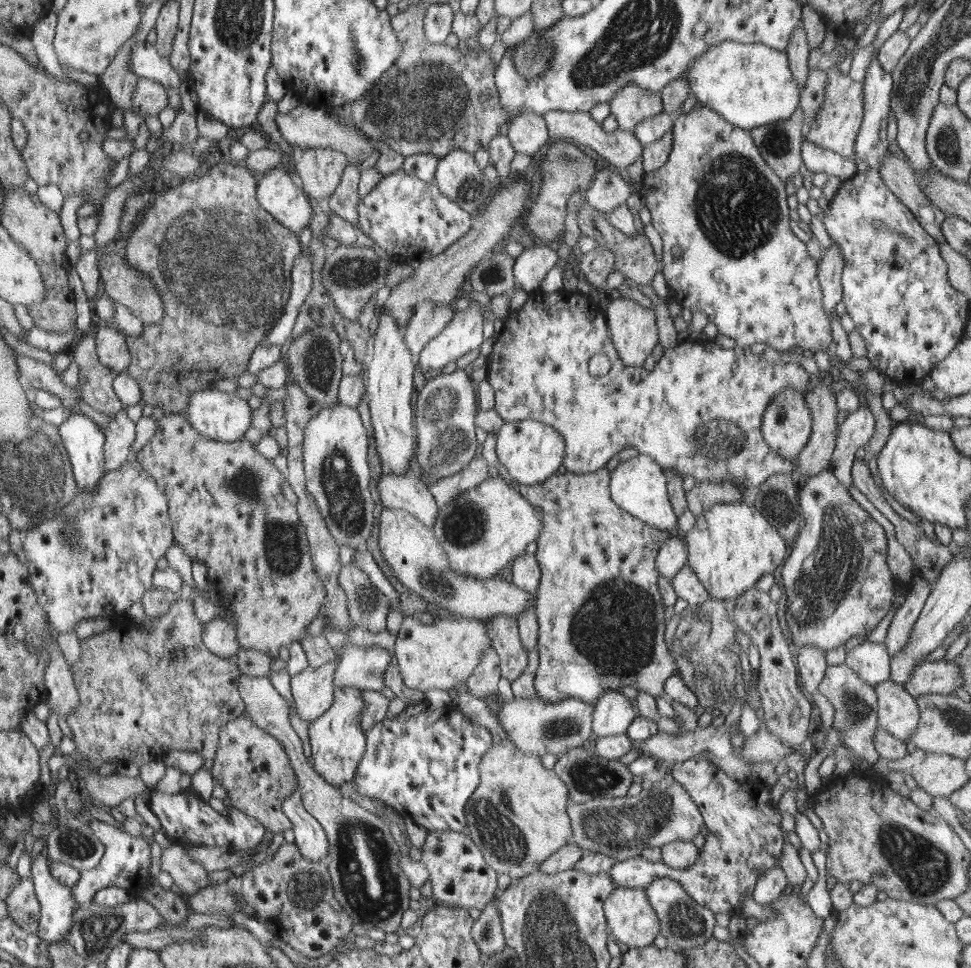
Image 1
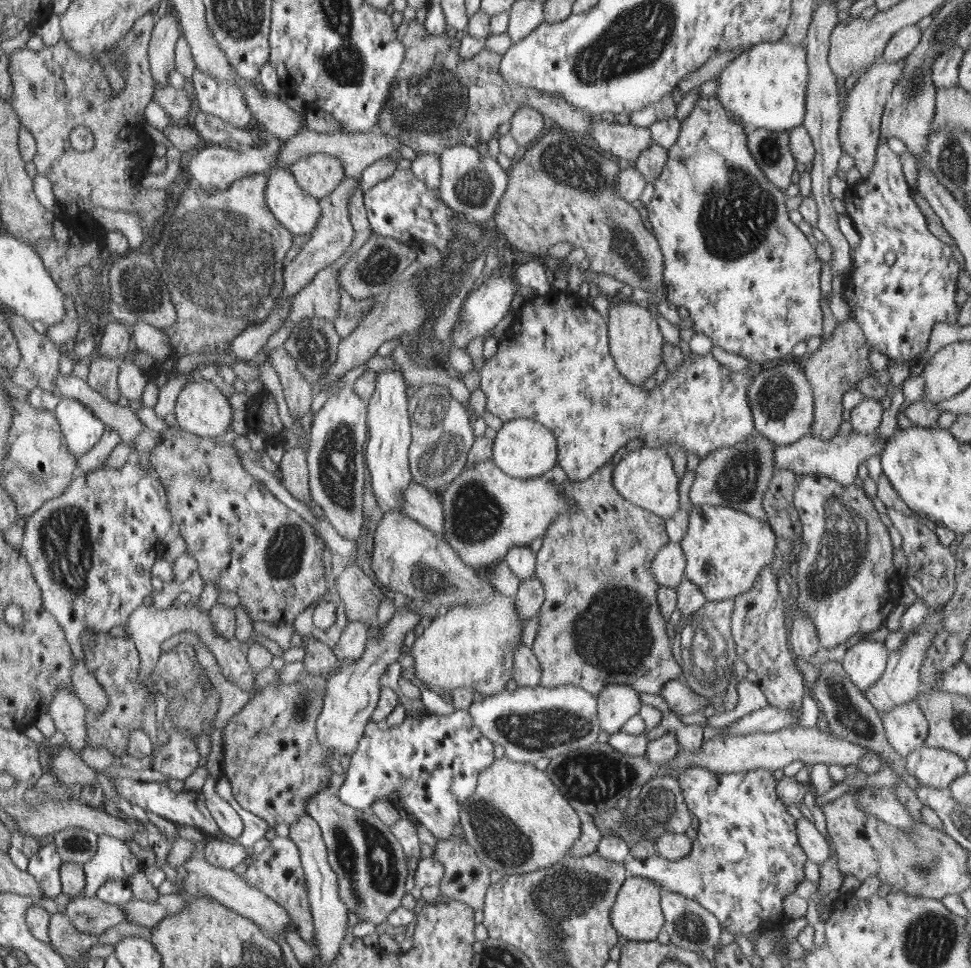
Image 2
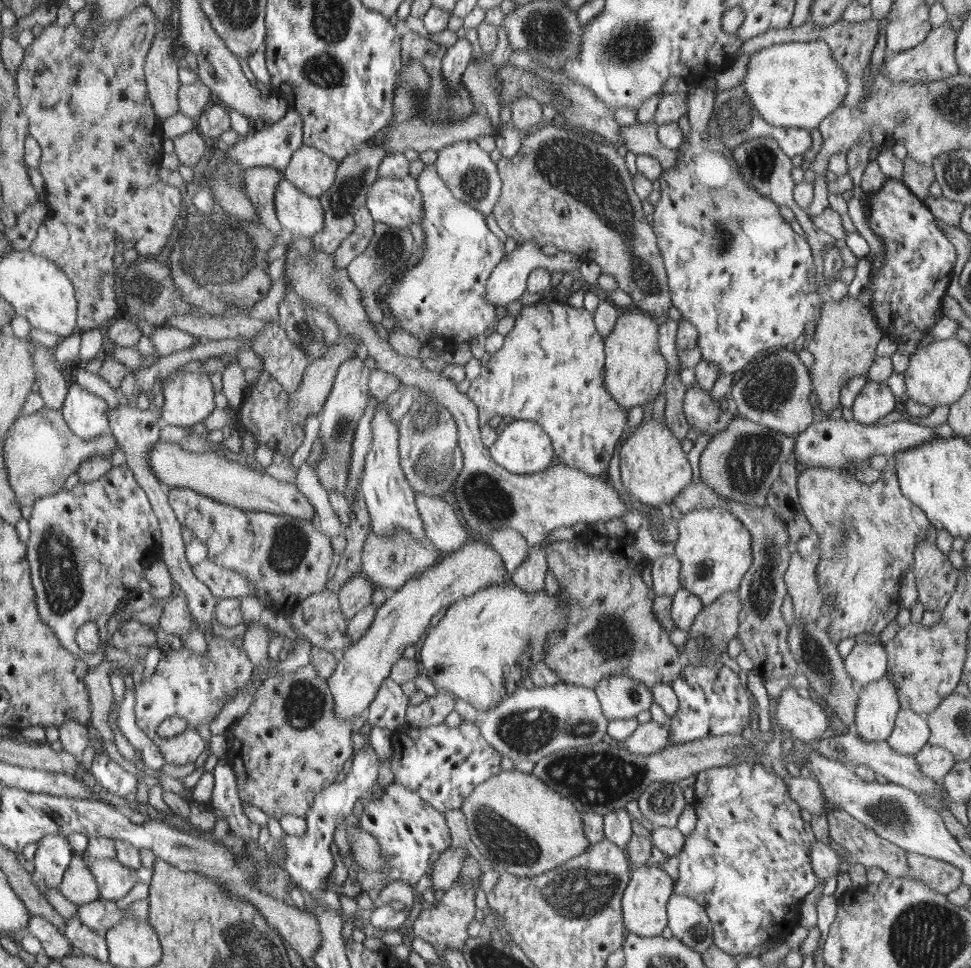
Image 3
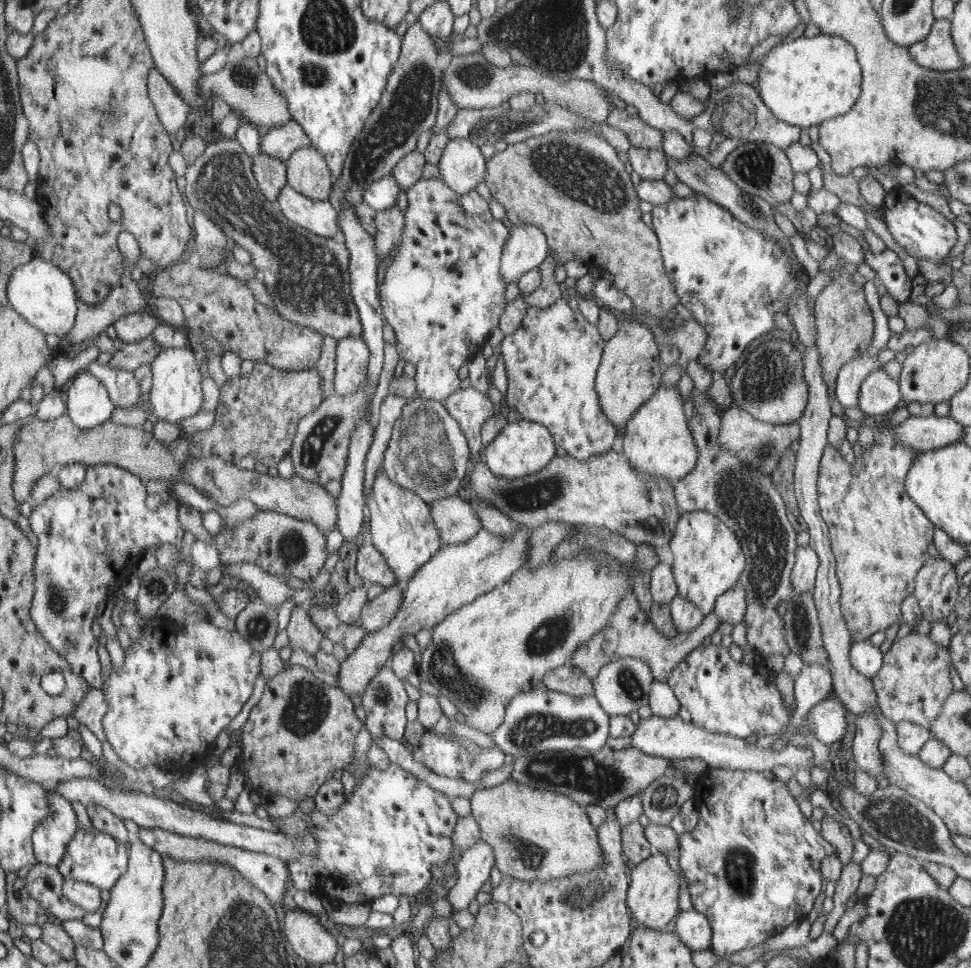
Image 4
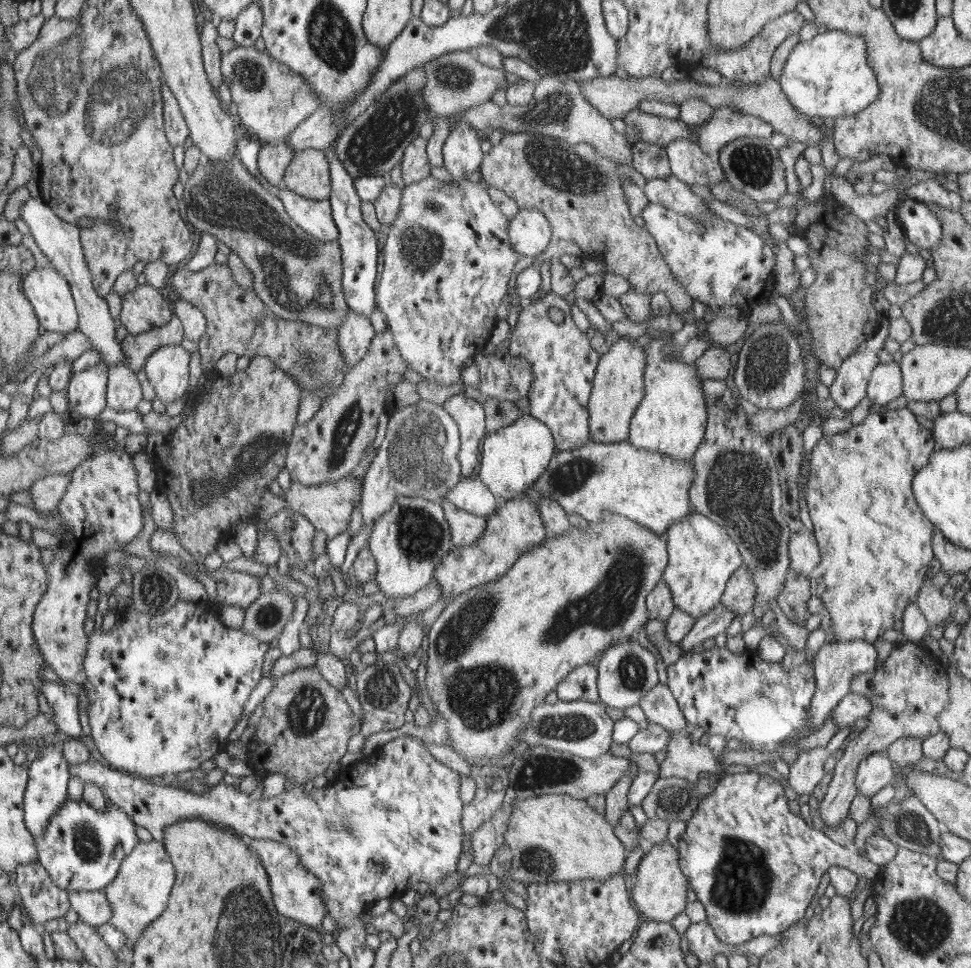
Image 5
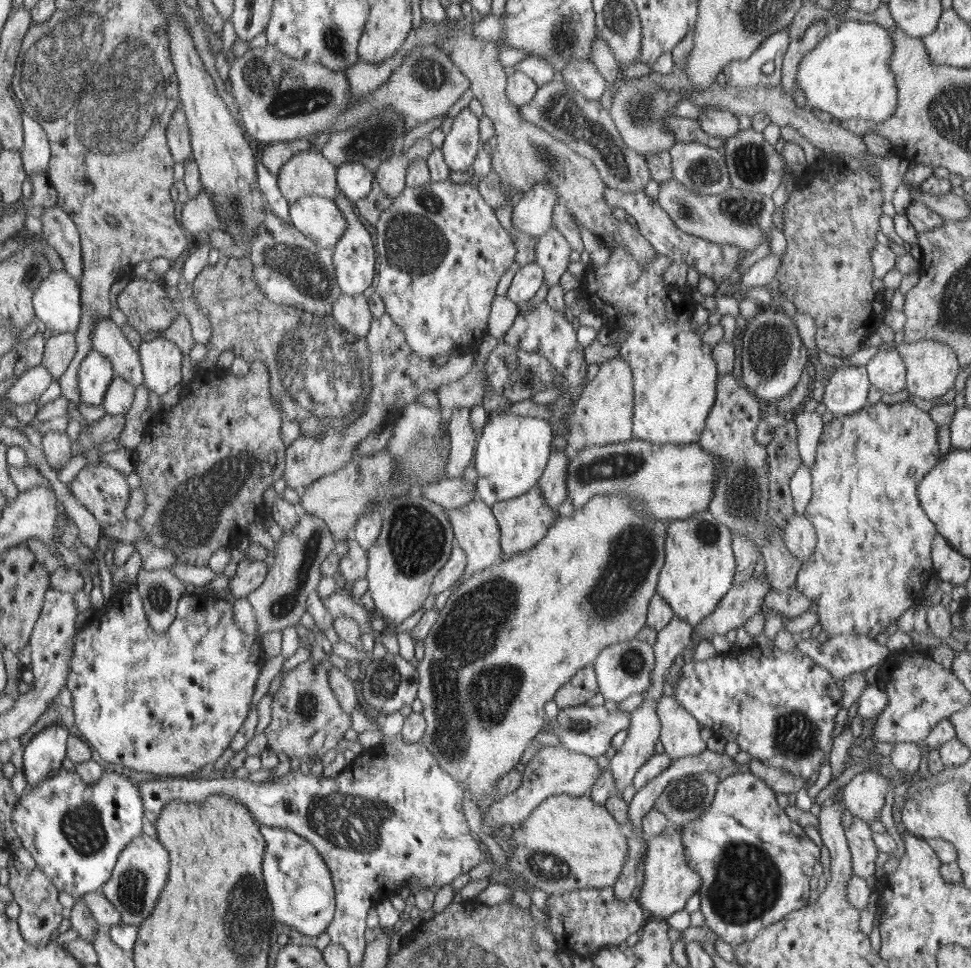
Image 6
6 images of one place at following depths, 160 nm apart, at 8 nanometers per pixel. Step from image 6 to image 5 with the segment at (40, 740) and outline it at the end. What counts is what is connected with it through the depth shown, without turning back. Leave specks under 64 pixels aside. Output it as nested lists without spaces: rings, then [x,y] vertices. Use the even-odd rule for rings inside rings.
[[[42,681],[41,692],[53,710],[53,722],[59,729],[61,737],[80,736],[81,723],[77,715],[78,699],[75,689],[56,682]],[[57,740],[51,749],[41,751],[38,759],[33,759],[26,769],[28,772],[27,789],[24,791],[24,822],[32,837],[41,837],[45,824],[57,813],[57,809],[64,805],[68,782],[69,765],[64,758],[60,741]]]

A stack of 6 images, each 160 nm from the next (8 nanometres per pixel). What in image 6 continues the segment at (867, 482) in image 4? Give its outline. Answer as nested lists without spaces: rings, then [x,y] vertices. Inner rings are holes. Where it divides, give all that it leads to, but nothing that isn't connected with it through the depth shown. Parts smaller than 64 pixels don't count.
[[[901,401],[891,405],[881,402],[872,405],[867,404],[855,413],[835,415],[830,422],[823,425],[821,435],[817,439],[814,461],[810,466],[811,496],[802,514],[813,525],[816,543],[810,559],[800,564],[794,586],[803,596],[815,603],[816,608],[813,611],[815,610],[814,612],[818,616],[818,623],[821,625],[824,637],[854,633],[873,639],[889,624],[894,624],[901,613],[905,613],[907,609],[914,608],[918,604],[924,580],[933,573],[930,546],[937,532],[935,525],[919,506],[916,497],[916,486],[921,477],[939,459],[939,449],[937,448],[938,427],[931,421],[928,412],[920,410],[913,404]]]

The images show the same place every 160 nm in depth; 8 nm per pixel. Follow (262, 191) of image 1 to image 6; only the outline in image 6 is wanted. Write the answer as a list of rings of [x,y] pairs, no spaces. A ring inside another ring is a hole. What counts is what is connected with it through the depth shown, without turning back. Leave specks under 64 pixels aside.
[[[317,195],[288,203],[288,217],[301,234],[325,248],[333,248],[347,230],[347,219],[337,203]]]

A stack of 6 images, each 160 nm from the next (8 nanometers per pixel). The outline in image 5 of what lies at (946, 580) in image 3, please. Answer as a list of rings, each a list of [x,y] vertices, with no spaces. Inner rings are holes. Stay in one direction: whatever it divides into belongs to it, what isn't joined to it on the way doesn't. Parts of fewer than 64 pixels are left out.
[[[928,578],[923,580],[918,588],[915,603],[929,628],[949,619],[951,613],[949,600],[950,598],[943,596],[940,588],[935,587]]]

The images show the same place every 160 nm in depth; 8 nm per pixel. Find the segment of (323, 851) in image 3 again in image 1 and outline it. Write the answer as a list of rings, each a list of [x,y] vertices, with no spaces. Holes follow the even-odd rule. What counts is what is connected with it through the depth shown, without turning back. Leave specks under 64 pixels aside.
[[[420,704],[406,705],[398,715],[383,718],[365,731],[367,747],[352,779],[356,785],[355,794],[366,796],[373,802],[383,802],[391,808],[400,807],[403,814],[407,813],[417,826],[429,833],[465,831],[464,805],[479,784],[477,766],[481,755],[491,748],[491,734],[477,734],[469,722],[459,726],[461,732],[451,734],[449,714],[445,709],[448,707],[433,710],[429,706],[421,708]]]

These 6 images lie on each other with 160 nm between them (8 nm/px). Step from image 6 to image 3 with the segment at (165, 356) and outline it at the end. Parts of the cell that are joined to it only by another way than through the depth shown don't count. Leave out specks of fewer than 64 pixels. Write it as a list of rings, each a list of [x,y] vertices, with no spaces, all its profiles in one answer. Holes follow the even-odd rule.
[[[177,368],[166,377],[161,392],[161,424],[191,429],[202,423],[215,408],[213,388],[207,374],[197,375]]]

